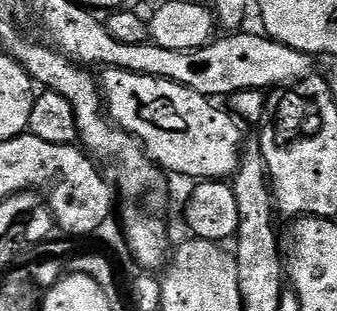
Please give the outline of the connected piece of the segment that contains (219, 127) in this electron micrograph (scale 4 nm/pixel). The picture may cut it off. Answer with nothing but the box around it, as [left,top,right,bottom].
[99,68,243,179]

